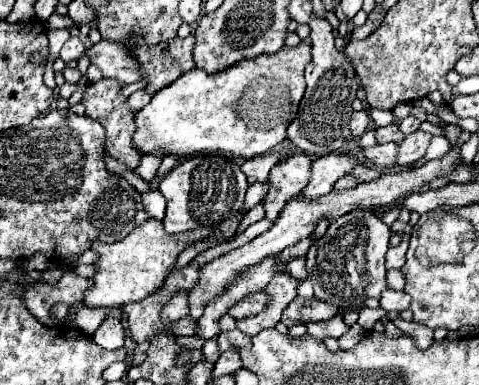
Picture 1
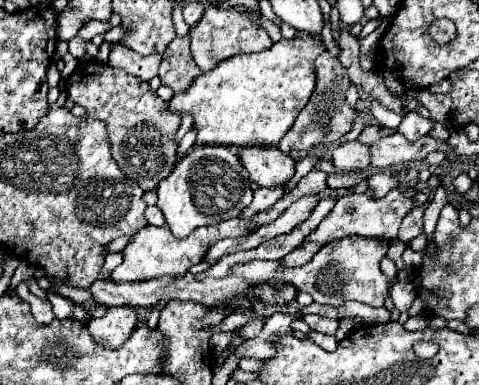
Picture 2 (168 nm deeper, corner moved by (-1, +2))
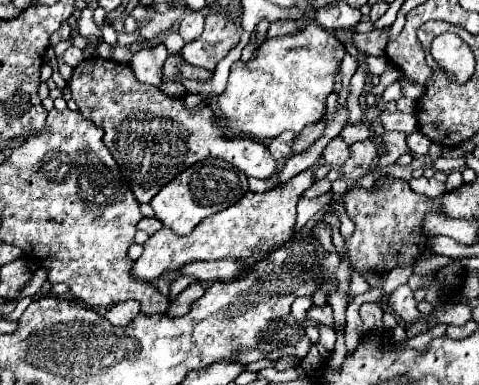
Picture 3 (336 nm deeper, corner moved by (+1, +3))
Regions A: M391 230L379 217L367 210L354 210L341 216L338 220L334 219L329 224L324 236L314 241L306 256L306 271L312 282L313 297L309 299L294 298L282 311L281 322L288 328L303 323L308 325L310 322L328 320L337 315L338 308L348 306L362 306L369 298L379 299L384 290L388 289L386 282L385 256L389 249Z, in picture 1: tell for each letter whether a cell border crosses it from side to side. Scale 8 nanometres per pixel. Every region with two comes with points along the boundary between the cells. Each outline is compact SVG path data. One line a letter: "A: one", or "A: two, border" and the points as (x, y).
A: two, border (313, 297), (328, 303), (334, 303), (339, 307)

